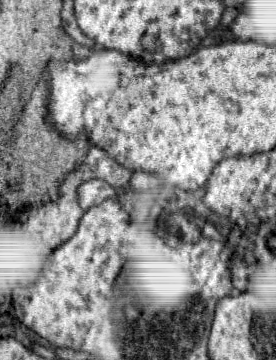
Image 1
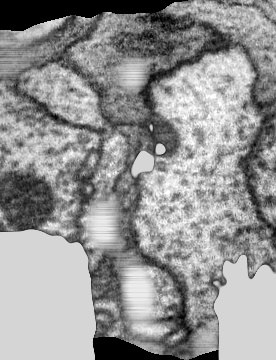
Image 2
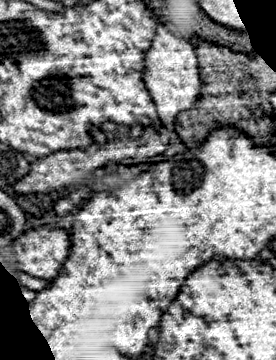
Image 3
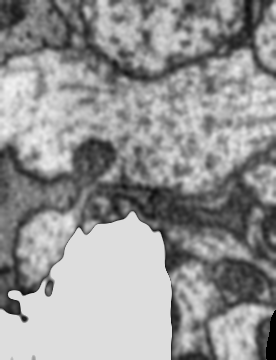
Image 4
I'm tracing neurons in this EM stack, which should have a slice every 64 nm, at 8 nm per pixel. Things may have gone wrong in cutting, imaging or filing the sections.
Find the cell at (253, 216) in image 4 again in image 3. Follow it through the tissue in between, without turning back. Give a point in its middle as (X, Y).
(0, 219)

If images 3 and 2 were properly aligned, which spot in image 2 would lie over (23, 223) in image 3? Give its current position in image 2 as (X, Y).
(117, 301)

